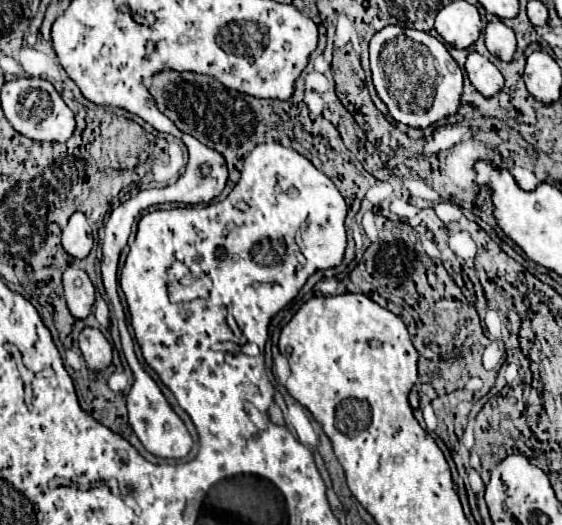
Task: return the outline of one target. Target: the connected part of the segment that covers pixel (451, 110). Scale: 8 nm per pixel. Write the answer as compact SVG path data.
M384 26L370 40L370 68L378 96L400 124L426 128L432 122L458 112L462 94L462 70L434 36L400 26Z

